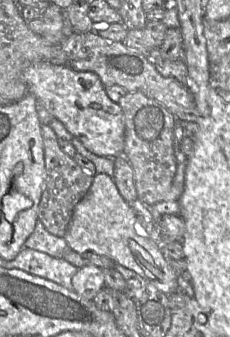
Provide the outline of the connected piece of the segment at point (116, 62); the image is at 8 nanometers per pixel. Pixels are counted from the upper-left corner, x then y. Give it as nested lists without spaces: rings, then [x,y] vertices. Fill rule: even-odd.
[[[96,31],[73,33],[65,38],[59,54],[49,62],[75,71],[93,72],[105,87],[118,85],[127,92],[140,92],[163,105],[178,121],[198,122],[199,113],[194,98],[183,84],[174,78],[162,76],[145,55],[131,51],[123,42],[105,39]]]

